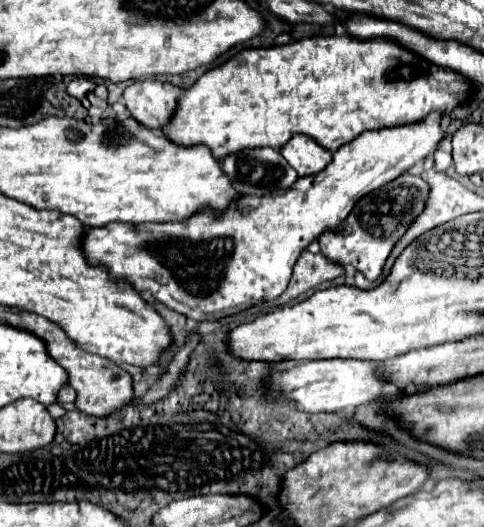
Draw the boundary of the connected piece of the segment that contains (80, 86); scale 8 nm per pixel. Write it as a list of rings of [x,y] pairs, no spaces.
[[[72,78],[68,82],[68,94],[72,94],[74,98],[84,98],[94,88],[96,88],[96,84],[94,84],[92,78]]]

